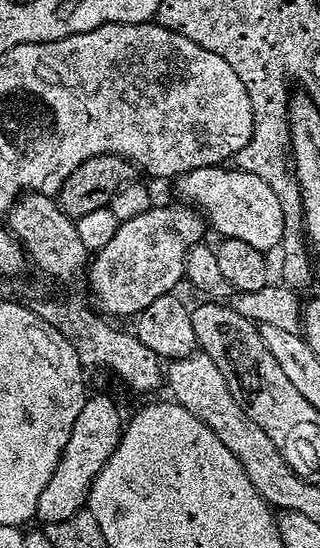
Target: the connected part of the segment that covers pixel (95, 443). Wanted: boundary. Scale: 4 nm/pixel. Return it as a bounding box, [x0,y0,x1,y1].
[35,395,122,525]

